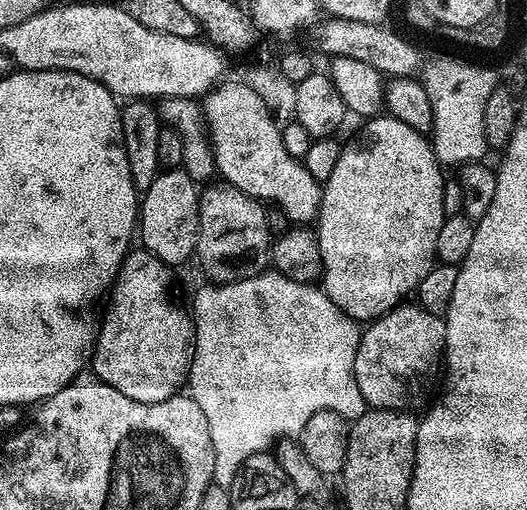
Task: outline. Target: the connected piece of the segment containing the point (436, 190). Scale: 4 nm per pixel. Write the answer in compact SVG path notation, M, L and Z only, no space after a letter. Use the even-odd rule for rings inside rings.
M373 117L368 120L369 123L353 140L344 144L335 170L331 172L331 177L321 189L321 208L317 210L315 220L315 230L317 232L317 244L321 254L321 270L323 272L323 290L325 296L337 306L338 311L348 315L354 321L372 321L381 315L386 315L393 307L402 302L404 295L412 296L416 292L417 286L427 277L427 273L435 266L435 241L439 241L439 229L443 229L445 220L445 210L443 209L443 185L446 176L441 175L443 171L442 164L438 162L436 154L433 151L433 144L426 136L420 135L411 125L403 125L403 121L392 117Z

